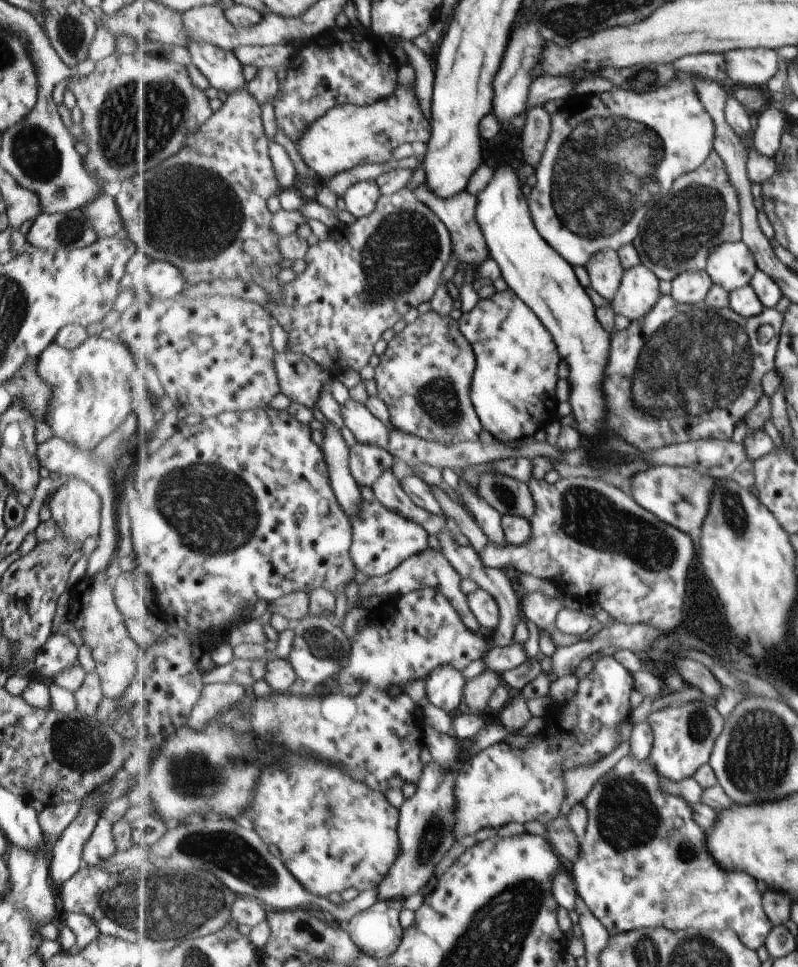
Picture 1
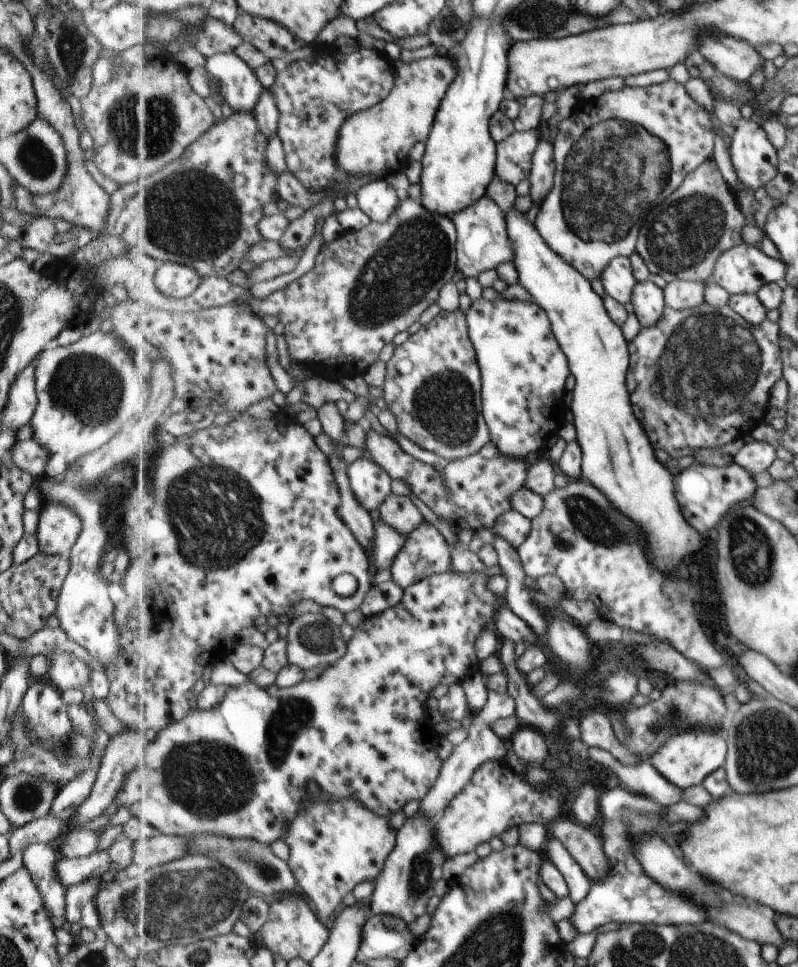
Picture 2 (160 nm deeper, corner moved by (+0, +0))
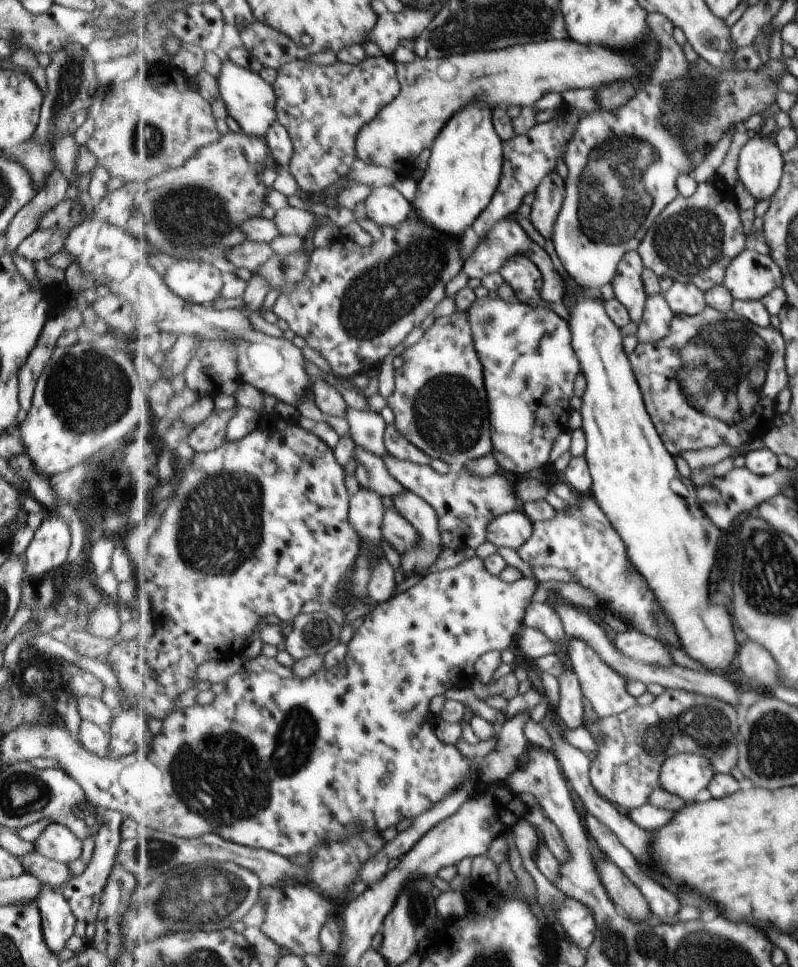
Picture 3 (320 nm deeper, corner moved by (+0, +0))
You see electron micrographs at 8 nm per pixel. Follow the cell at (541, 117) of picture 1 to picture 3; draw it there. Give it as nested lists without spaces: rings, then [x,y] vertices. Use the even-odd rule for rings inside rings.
[[[553,170],[544,182],[541,182],[540,189],[535,194],[532,203],[532,212],[529,216],[530,223],[545,239],[553,238],[555,222],[559,218],[561,206],[565,202],[565,180]]]

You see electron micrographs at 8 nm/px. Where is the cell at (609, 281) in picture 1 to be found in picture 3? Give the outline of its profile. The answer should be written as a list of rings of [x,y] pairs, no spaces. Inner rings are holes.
[[[630,251],[620,263],[613,290],[618,299],[629,310],[633,322],[641,323],[644,318],[647,292],[644,286],[644,259],[639,252]]]

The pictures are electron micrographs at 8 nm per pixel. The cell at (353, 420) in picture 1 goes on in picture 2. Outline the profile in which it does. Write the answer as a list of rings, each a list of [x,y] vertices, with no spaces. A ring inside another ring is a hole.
[[[368,428],[367,432],[369,458],[383,467],[392,479],[405,481],[438,520],[444,519],[452,527],[453,533],[461,534],[461,530],[466,529],[472,532],[479,529],[493,530],[497,520],[512,510],[512,497],[525,487],[529,465],[523,459],[505,455],[485,459],[478,453],[445,463],[443,473],[439,474],[434,466],[407,454],[390,436],[377,434]]]

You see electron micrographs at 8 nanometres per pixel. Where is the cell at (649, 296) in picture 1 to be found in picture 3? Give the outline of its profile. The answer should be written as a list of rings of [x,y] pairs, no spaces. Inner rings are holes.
[[[665,294],[649,295],[644,318],[638,324],[636,332],[639,341],[649,343],[663,340],[671,332],[673,318],[676,318],[676,315]]]

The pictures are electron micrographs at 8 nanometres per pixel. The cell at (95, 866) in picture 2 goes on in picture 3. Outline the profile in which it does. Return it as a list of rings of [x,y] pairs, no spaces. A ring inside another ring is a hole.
[[[31,851],[20,856],[24,872],[29,872],[39,883],[49,884],[55,888],[63,887],[71,878],[67,863],[59,863],[40,856],[36,851]]]

